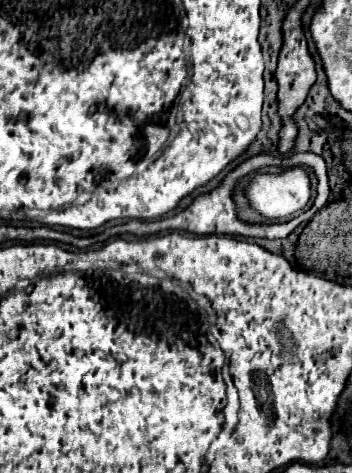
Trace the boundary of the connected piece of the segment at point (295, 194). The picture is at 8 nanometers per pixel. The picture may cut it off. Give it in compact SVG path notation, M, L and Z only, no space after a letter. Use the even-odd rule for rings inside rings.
M302 166L284 170L284 172L276 172L276 174L258 172L258 174L254 174L254 178L248 184L248 188L244 190L244 194L250 202L250 206L260 216L264 216L268 220L284 220L284 218L290 218L290 216L302 212L306 208L306 204L310 202L310 196L312 196L310 176Z

